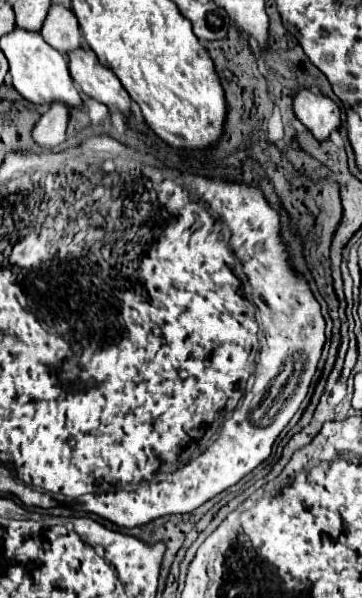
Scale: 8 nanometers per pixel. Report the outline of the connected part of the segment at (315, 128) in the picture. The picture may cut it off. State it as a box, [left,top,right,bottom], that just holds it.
[292,90,340,140]

